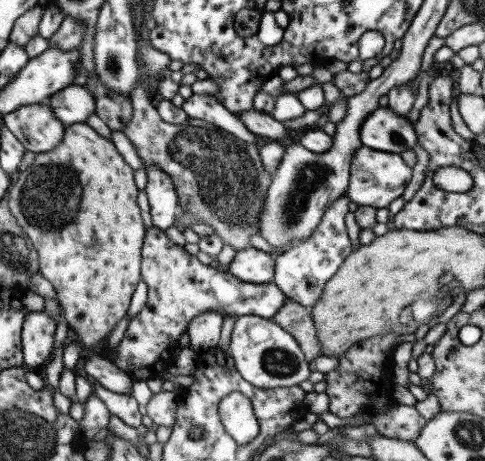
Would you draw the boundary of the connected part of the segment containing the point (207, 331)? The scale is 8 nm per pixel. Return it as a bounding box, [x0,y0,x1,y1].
[186,310,224,353]

